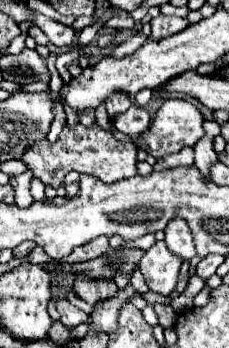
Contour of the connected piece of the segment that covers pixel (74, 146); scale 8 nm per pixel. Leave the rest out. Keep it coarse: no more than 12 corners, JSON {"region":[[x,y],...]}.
{"region":[[97,123],[47,137],[21,161],[59,189],[67,171],[103,183],[137,175],[137,145]]}

